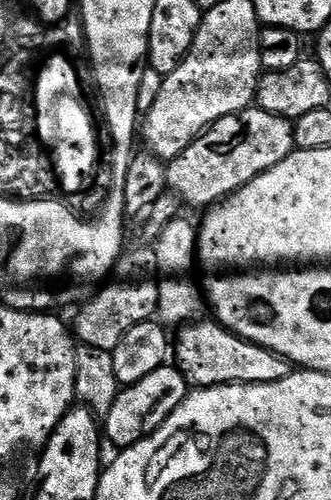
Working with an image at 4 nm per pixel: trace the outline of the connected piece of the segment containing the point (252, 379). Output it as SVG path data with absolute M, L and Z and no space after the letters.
M194 320L182 324L171 341L171 357L177 370L185 376L185 382L198 389L210 389L216 385L262 385L287 379L295 371L293 362L285 360L267 347L259 347L247 339L232 333L216 320Z

